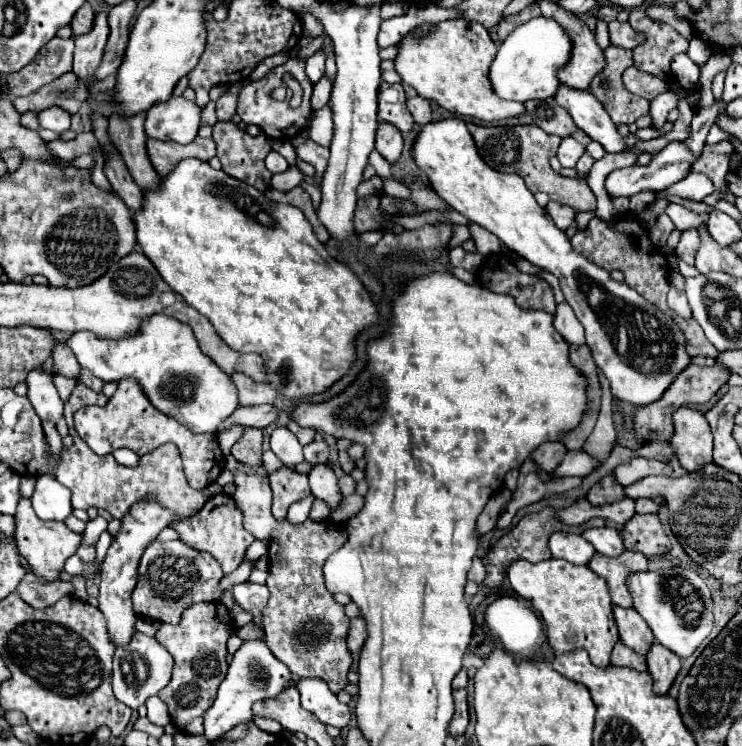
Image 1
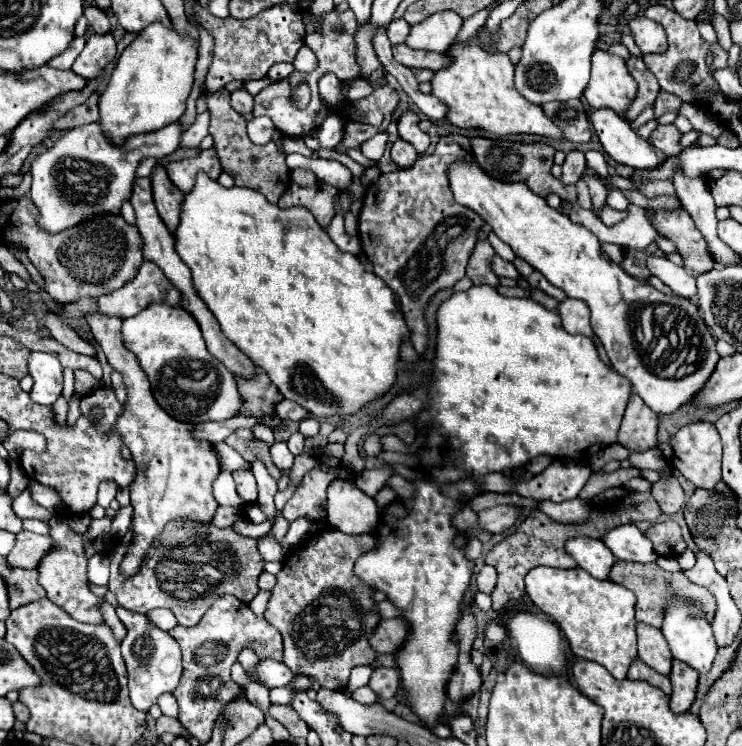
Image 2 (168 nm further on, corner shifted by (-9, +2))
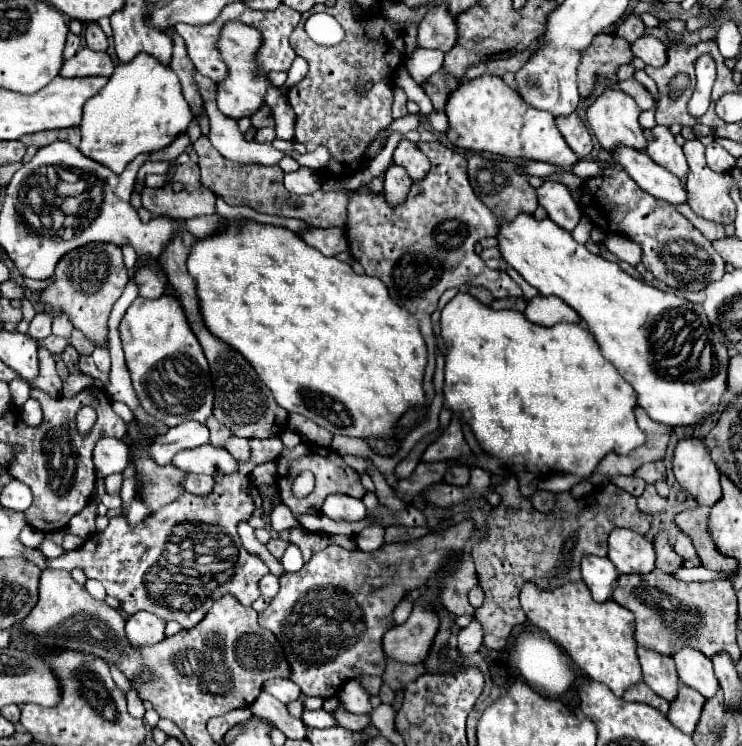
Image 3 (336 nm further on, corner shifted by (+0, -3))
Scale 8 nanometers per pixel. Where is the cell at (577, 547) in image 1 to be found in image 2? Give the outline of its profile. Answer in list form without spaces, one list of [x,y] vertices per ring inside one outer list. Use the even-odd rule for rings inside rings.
[[[580,537],[580,539],[570,539],[566,543],[568,555],[576,559],[576,563],[588,571],[596,579],[608,579],[612,565],[616,563],[616,557],[608,547],[604,547],[602,541],[590,539],[590,537]]]

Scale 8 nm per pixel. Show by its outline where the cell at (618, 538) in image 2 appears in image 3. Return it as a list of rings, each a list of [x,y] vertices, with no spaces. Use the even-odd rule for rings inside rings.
[[[615,528],[609,534],[609,560],[615,564],[615,568],[623,574],[647,574],[655,568],[655,550],[645,536]]]

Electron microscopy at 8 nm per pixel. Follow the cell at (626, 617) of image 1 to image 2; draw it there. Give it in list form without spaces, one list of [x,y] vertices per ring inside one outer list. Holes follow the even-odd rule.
[[[638,623],[636,631],[638,631],[638,657],[648,667],[652,667],[660,675],[668,677],[674,657],[670,653],[670,647],[668,647],[662,631],[656,627],[644,625],[644,623]]]

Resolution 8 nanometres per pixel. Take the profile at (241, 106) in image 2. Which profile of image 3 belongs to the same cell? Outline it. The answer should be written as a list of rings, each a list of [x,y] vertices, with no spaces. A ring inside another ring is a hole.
[[[231,22],[225,24],[221,38],[219,38],[219,50],[225,58],[225,64],[229,68],[229,76],[223,84],[217,86],[217,106],[219,110],[229,116],[229,118],[243,118],[243,116],[251,116],[263,102],[265,102],[265,90],[271,84],[267,80],[267,76],[257,78],[257,68],[253,64],[253,56],[257,52],[261,44],[261,36],[255,28],[243,24],[243,22]]]

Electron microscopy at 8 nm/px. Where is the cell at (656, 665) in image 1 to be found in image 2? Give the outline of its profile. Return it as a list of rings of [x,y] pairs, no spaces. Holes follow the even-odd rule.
[[[682,661],[672,663],[672,697],[670,697],[670,709],[674,713],[688,713],[694,699],[696,699],[696,689],[698,689],[698,671],[688,667]]]

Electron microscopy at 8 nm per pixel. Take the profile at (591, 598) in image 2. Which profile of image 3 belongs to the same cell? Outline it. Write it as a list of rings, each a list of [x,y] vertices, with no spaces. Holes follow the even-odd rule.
[[[583,580],[543,590],[535,582],[525,582],[519,594],[527,620],[545,630],[551,640],[561,644],[571,660],[593,680],[607,684],[615,696],[623,696],[625,688],[641,680],[641,666],[635,654],[635,618],[633,612],[615,604],[615,600],[595,602]]]

